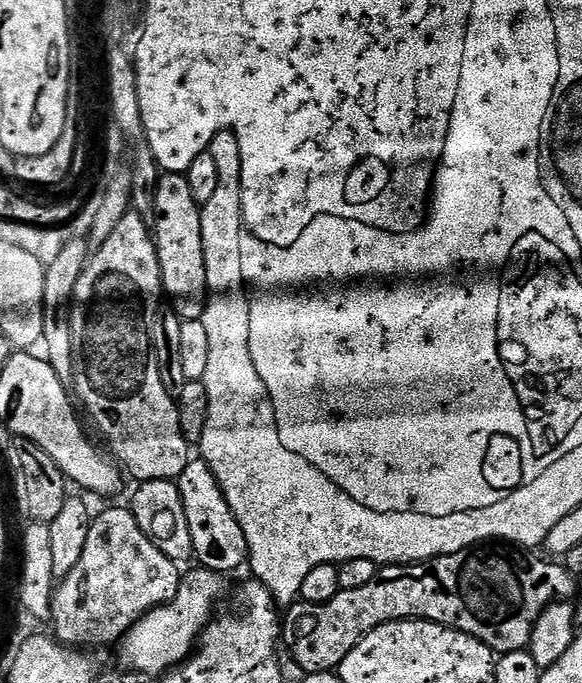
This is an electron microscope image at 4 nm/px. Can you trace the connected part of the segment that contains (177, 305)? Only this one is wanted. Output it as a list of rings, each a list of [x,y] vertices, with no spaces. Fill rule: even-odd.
[[[169,172],[161,175],[156,184],[154,206],[154,239],[160,263],[160,277],[164,283],[163,295],[170,299],[170,306],[181,320],[199,320],[210,295],[206,278],[206,258],[202,250],[201,205],[194,202],[187,175]]]

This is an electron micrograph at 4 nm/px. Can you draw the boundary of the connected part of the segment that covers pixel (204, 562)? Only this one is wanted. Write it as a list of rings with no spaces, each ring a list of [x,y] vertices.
[[[203,458],[189,459],[186,470],[182,470],[178,481],[182,494],[182,506],[186,506],[186,523],[190,526],[190,542],[195,563],[211,572],[229,574],[235,568],[244,568],[248,563],[246,534],[238,526],[238,518],[230,510],[226,498],[220,489],[220,483],[214,478],[210,466]]]

